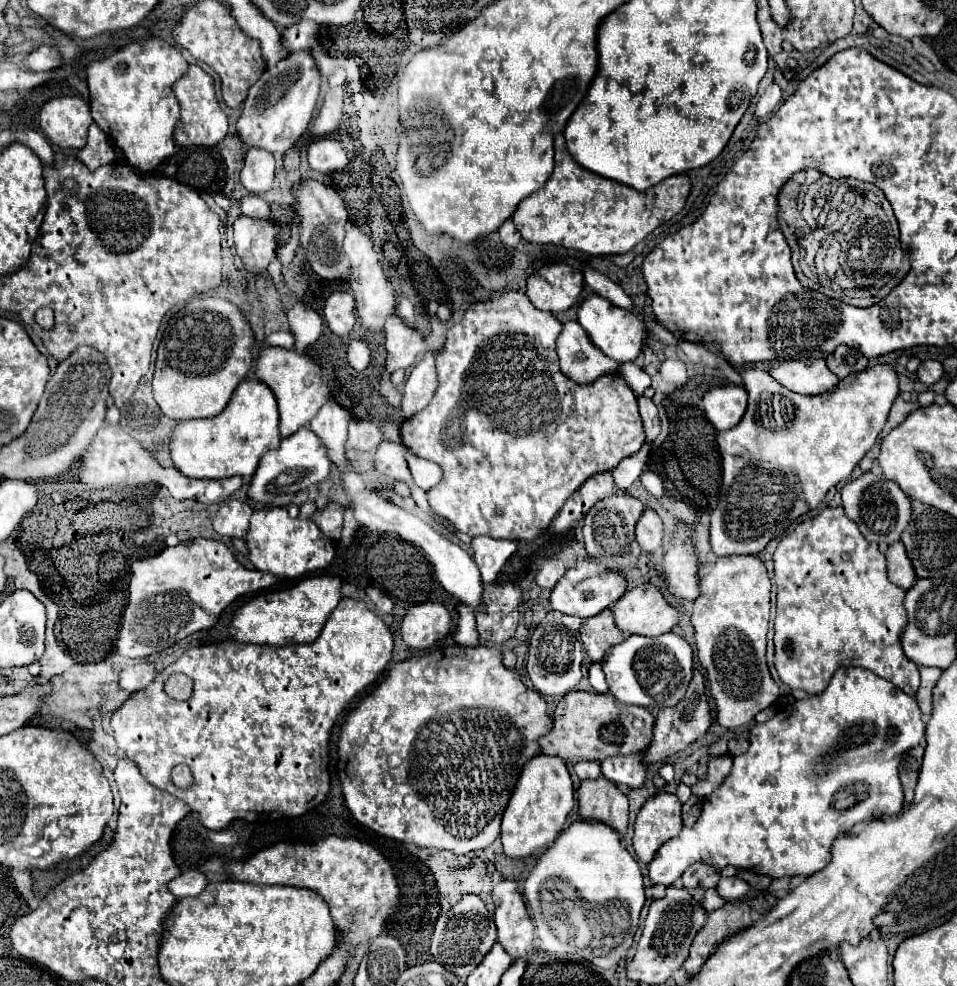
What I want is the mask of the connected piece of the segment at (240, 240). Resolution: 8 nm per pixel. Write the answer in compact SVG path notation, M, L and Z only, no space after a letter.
M239 216L233 222L235 248L249 272L267 272L267 264L275 254L275 236L277 230L269 220Z

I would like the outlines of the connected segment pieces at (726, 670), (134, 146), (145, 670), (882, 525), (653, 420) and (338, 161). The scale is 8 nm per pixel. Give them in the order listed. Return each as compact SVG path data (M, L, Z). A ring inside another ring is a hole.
M721 556L699 580L699 586L701 594L693 602L691 616L699 662L707 670L719 724L737 728L753 722L757 712L779 698L779 686L771 678L765 658L771 582L765 564L757 556Z
M161 38L133 42L133 44L125 46L123 50L119 50L117 54L113 54L105 60L93 62L87 68L87 86L89 86L89 74L91 74L91 116L93 116L93 120L107 136L111 136L115 140L115 144L121 148L121 152L125 154L129 164L141 172L155 170L163 160L167 160L169 156L173 156L177 152L177 146L173 140L173 130L179 120L181 106L173 94L173 84L185 76L187 68L189 68L189 64L181 56L180 50L167 44ZM121 64L125 64L125 70L119 68Z
M139 662L133 666L127 666L119 676L119 686L123 690L129 690L131 694L137 690L143 690L149 686L157 676L157 666L153 662Z
M865 472L841 488L841 500L845 514L857 524L861 534L869 542L895 544L901 540L903 530L911 520L911 500L895 486L895 482L883 478L877 472Z
M643 396L637 398L637 404L639 404L641 418L643 418L643 428L645 428L645 434L647 434L647 442L653 442L661 432L657 406L649 398L643 398Z
M317 140L307 146L307 158L313 170L321 174L333 174L339 170L345 170L349 158L337 140Z

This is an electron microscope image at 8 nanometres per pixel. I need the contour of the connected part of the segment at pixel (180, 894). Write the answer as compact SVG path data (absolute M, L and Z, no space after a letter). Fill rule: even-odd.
M187 870L177 878L173 878L167 888L175 898L187 898L187 896L197 896L205 886L207 886L205 874L201 874L199 870Z

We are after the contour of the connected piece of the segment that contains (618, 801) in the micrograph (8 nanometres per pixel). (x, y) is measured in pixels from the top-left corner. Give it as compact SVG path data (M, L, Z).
M599 776L593 780L583 780L577 790L579 800L579 816L593 818L601 822L609 822L619 834L627 830L627 796L615 786L607 782L607 778Z

